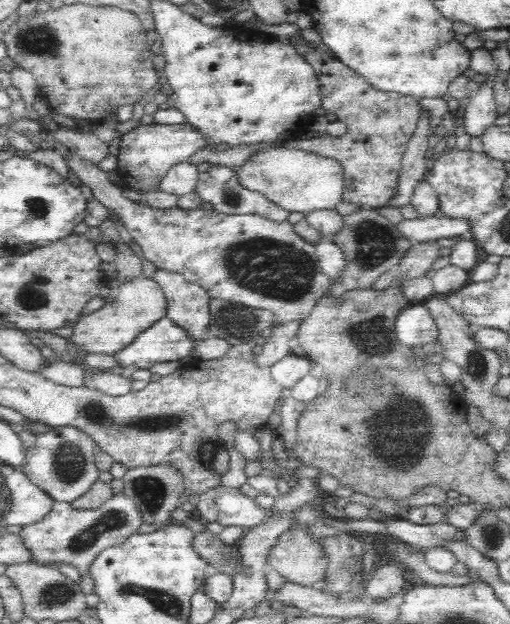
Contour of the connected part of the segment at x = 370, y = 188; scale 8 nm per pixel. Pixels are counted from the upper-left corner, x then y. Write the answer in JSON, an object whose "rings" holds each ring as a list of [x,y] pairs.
{"rings":[[[306,41],[297,43],[294,46],[298,53],[313,67],[313,71],[319,79],[322,95],[321,107],[327,110],[328,113],[336,115],[337,120],[347,126],[347,131],[340,138],[323,134],[317,139],[290,139],[290,141],[283,144],[283,147],[290,150],[301,150],[308,154],[320,154],[322,157],[329,157],[339,161],[344,168],[344,191],[342,191],[344,202],[356,204],[361,209],[375,210],[386,207],[396,193],[401,157],[406,153],[410,137],[414,135],[416,123],[420,119],[422,106],[419,100],[414,97],[376,90],[364,80],[364,77],[357,75],[339,60],[330,58],[318,46]]]}

